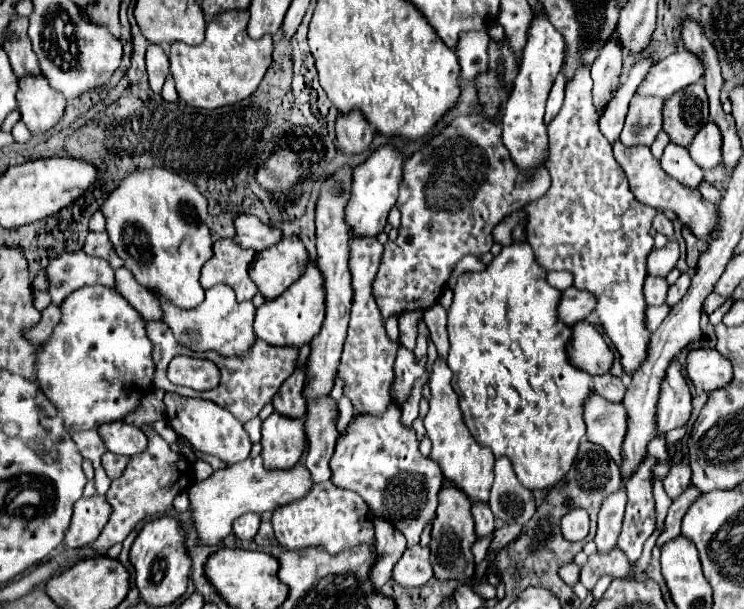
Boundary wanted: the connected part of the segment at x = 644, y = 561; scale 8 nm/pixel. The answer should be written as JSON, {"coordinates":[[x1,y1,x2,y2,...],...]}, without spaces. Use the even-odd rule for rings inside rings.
{"coordinates":[[664,526,662,528,658,528,648,540,646,540,646,544,644,544,643,552,641,557,636,562,636,567,634,569,634,576,639,576,644,573,646,568,649,566,652,559,652,550,656,546,656,540,658,538,658,534,664,530]]}

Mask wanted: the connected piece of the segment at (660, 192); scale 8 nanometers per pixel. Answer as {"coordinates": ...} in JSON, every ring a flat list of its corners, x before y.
{"coordinates":[[616,140,612,144,612,150,614,150,614,158,616,162,622,166,628,182,630,182,630,190,632,194,636,196,636,200,648,204,648,206,654,206,654,208,662,208,662,210,674,210,678,220,682,224,686,224,694,236,698,236,700,240,706,240,712,238,712,226,716,226,716,204,708,202,702,198,702,194,698,190,692,190,680,182,676,182,674,178,670,178,662,166,660,166,660,160,656,160,650,152,648,146,624,146,620,140]]}

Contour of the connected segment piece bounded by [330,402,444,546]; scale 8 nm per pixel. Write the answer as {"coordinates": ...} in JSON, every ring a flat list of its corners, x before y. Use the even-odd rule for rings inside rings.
{"coordinates":[[390,402,382,416,356,414,350,420,346,432,336,442,330,472,332,484,360,494,374,516,392,520,406,536,408,546,420,542,426,522,436,516,444,474,434,460,420,454,416,432,400,422,396,402]]}

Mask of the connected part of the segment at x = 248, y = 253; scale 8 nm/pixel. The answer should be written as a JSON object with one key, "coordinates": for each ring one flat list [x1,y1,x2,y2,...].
{"coordinates":[[218,240,214,242,214,256,202,268,200,284,204,290,226,284,236,292,236,300,252,300,258,292,256,284,248,276,248,268,254,260,254,250,244,250,238,246,236,240]]}

